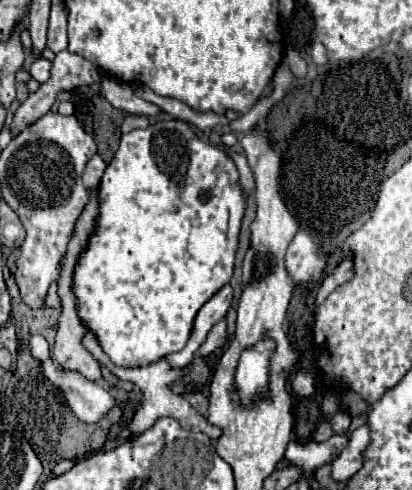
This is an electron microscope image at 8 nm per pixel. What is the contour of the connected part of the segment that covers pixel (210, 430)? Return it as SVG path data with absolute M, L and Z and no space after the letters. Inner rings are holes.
M92 332L84 336L84 346L88 346L88 350L92 352L92 356L94 356L100 364L106 364L106 366L108 366L108 368L110 368L120 380L130 380L130 382L134 382L134 384L142 390L142 394L144 394L144 402L138 406L138 410L136 410L136 414L134 414L134 418L132 418L132 422L130 422L130 426L128 426L132 434L142 434L144 430L152 428L156 420L160 420L160 418L164 418L164 416L174 418L184 430L204 432L204 434L210 436L212 440L216 440L216 438L222 434L216 426L208 424L206 418L204 418L202 414L198 414L198 412L196 412L196 410L194 410L194 408L192 408L182 396L174 394L174 392L168 388L170 382L174 382L174 380L182 378L184 374L188 374L192 368L192 364L188 364L188 366L184 366L184 368L174 368L174 366L170 366L170 362L168 362L166 358L160 358L158 362L152 362L152 364L148 364L148 366L144 366L144 368L140 368L140 366L134 366L134 368L122 368L122 366L116 366L116 364L104 354L104 350L100 348L100 344L98 344L98 340L96 340L96 336L94 336Z

